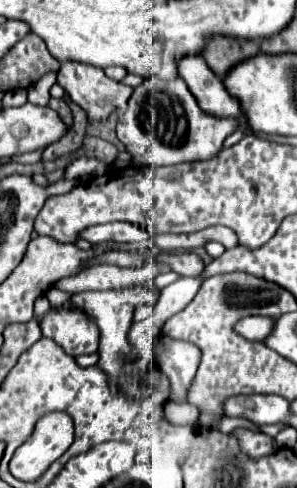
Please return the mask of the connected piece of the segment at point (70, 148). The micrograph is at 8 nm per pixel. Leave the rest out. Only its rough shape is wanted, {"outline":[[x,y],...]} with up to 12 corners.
{"outline":[[67,96],[63,98],[73,116],[71,128],[43,152],[53,160],[81,146],[87,114]]}

